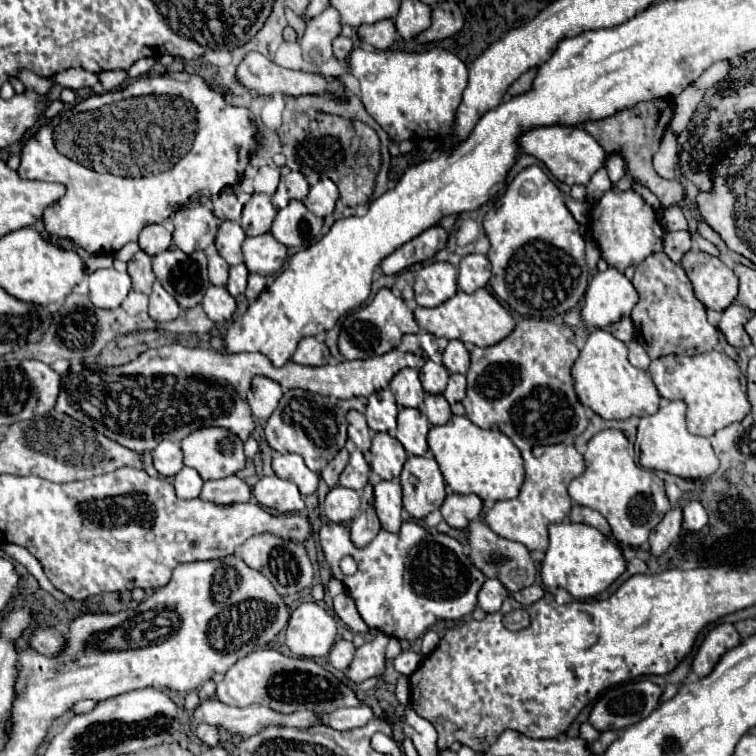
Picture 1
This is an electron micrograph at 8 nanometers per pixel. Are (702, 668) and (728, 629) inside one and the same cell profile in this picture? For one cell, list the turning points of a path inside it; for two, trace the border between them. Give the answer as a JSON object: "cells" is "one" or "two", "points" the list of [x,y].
{"cells":"one","points":[[697,665],[710,644]]}

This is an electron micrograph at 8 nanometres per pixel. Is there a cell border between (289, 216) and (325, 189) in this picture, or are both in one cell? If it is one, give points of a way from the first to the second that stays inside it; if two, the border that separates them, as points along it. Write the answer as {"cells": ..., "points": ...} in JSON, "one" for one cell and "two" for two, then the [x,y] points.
{"cells":"two","points":[[304,203],[306,204],[306,207],[310,211],[312,211],[314,215],[317,215],[318,217],[321,217],[325,220]]}

